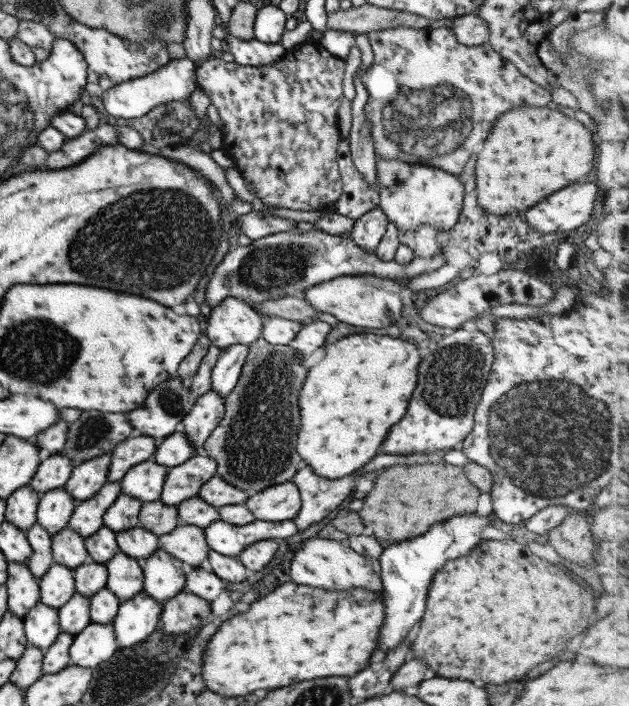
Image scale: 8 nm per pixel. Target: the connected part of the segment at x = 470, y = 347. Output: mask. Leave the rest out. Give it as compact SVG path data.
M454 329L453 333L439 339L429 353L420 360L417 382L407 412L399 424L393 424L383 440L389 452L435 452L452 449L471 432L475 404L479 402L482 388L493 362L491 340L480 331Z

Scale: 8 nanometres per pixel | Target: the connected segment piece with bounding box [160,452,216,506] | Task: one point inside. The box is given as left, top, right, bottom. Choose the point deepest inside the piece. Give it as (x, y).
(182, 481)

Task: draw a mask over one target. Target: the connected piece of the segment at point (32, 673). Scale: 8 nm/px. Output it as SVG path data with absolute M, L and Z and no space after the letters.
M27 646L22 653L15 659L14 668L9 675L8 682L15 684L17 688L25 690L30 684L33 684L42 674L42 654L43 650Z

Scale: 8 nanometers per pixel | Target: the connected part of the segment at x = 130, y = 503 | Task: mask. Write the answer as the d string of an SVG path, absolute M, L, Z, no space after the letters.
M119 493L113 504L104 512L102 522L115 533L137 527L139 526L137 515L141 505L139 500Z

